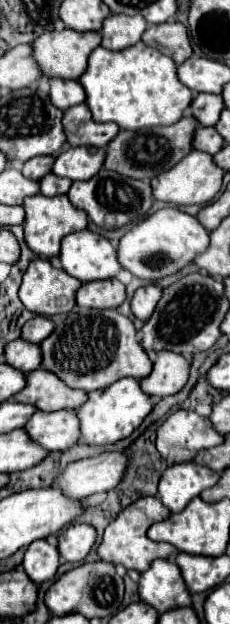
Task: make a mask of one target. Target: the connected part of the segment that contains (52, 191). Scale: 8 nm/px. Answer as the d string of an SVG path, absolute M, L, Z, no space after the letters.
M46 174L42 180L40 180L40 192L44 196L58 196L58 194L66 194L70 190L70 184L72 180L68 178L60 178L56 174Z

